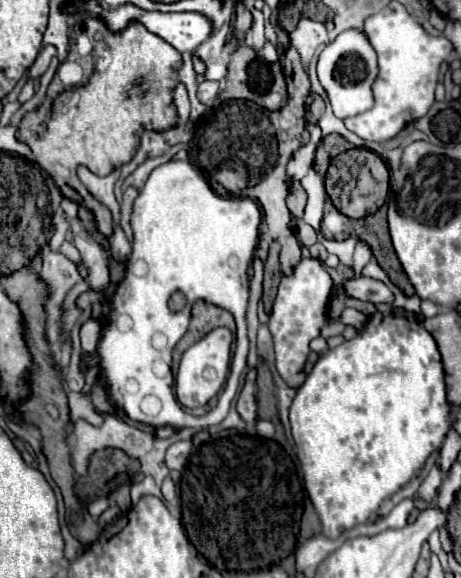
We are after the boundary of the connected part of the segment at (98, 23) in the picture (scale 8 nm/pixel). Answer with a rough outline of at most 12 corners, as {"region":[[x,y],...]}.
{"region":[[82,18],[88,82],[16,140],[68,200],[178,124],[182,54],[136,20]]}

